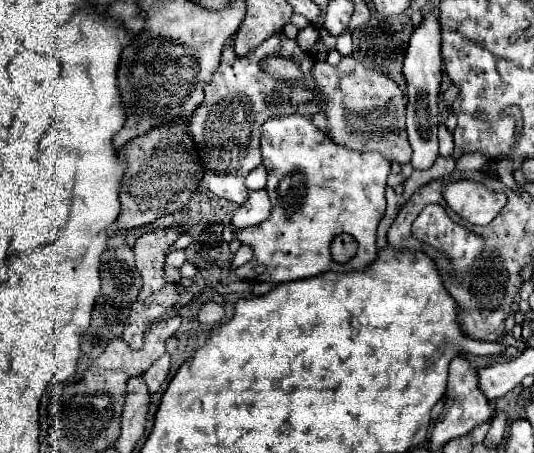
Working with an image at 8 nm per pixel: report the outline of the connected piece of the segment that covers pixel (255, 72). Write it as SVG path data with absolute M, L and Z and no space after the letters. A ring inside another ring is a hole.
M283 33L273 35L271 39L267 39L263 45L259 45L255 51L251 51L245 57L237 57L233 53L233 45L225 45L223 53L221 53L221 65L215 71L215 75L211 77L211 83L204 88L205 97L201 105L215 105L211 107L211 143L207 143L207 147L211 151L207 151L207 155L199 155L201 163L205 165L205 175L203 181L207 185L207 189L211 193L215 193L217 197L229 199L237 205L247 201L247 187L245 187L245 177L249 175L249 171L253 171L255 167L261 165L261 151L259 151L259 135L261 135L261 125L269 119L269 117L277 117L277 115L289 115L289 113L303 113L303 115L315 115L315 113L323 113L323 109L319 107L319 101L311 101L305 103L303 107L293 107L289 99L289 89L279 83L273 81L267 73L261 71L261 59L267 55L281 55L281 57L291 57L295 63L299 63L299 67L305 73L305 85L309 85L309 89L315 89L315 81L311 77L311 67L315 63L315 59L311 57L311 53L303 51L295 41L289 41ZM271 95L277 95L277 103L269 105L267 99Z

